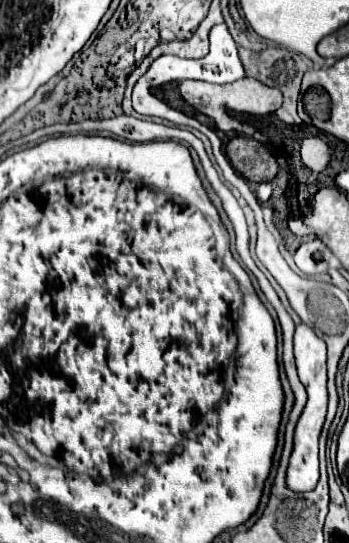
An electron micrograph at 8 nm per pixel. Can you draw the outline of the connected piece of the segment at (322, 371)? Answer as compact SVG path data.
M297 324L295 328L295 362L299 380L307 390L307 404L297 420L293 434L293 452L287 466L287 484L293 492L309 492L317 486L319 480L319 434L323 428L325 412L327 412L327 348L325 342L305 324Z

